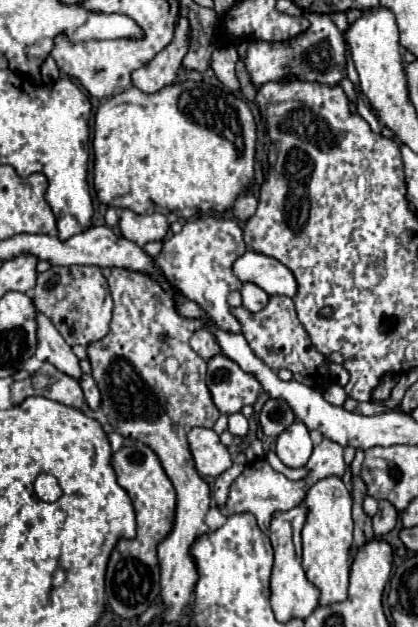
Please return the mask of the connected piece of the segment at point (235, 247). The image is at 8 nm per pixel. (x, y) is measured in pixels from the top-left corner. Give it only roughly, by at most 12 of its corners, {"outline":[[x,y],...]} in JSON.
{"outline":[[188,220],[156,258],[164,276],[220,328],[240,332],[226,298],[242,228]]}

